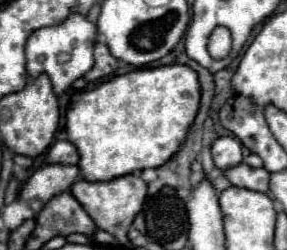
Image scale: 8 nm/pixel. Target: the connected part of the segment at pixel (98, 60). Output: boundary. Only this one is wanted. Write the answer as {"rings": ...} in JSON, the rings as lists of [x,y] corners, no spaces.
{"rings":[[[97,43],[93,55],[95,55],[95,65],[93,65],[91,71],[85,75],[87,81],[97,81],[97,79],[107,77],[107,75],[111,75],[111,73],[117,71],[119,59],[115,59],[115,57],[111,55],[111,51],[107,49],[105,43]]]}

